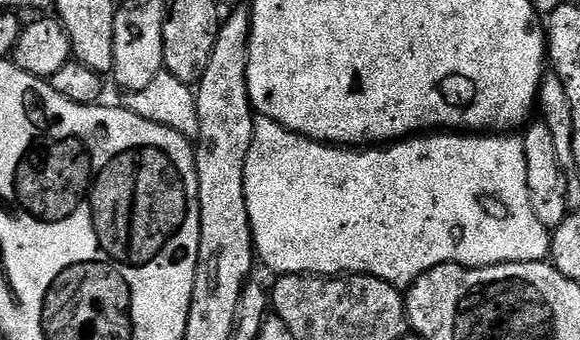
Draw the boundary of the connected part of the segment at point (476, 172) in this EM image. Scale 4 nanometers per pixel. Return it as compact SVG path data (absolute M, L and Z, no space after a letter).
M266 116L254 122L252 146L248 150L244 170L244 190L248 202L250 229L254 235L254 251L274 274L287 276L375 276L399 290L410 285L428 270L441 264L462 264L466 268L483 268L493 264L519 264L545 261L550 256L551 229L540 226L528 198L528 162L524 158L524 142L518 134L415 134L381 146L335 146L320 144L307 136L287 132L284 126Z

